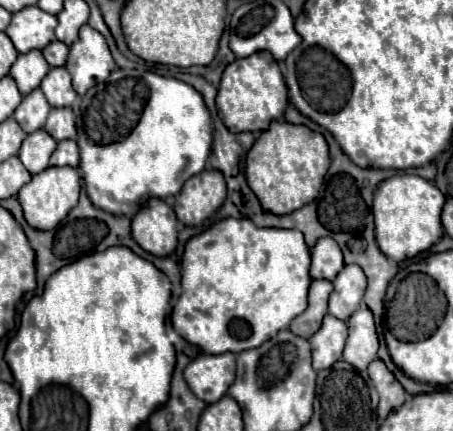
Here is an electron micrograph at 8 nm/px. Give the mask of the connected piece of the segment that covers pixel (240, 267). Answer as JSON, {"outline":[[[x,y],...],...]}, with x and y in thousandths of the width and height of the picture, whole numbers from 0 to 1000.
{"outline":[[[497,508],[408,568],[404,680],[382,712],[382,763],[461,824],[572,805],[678,717],[682,578],[656,531],[572,531],[550,508]]]}

